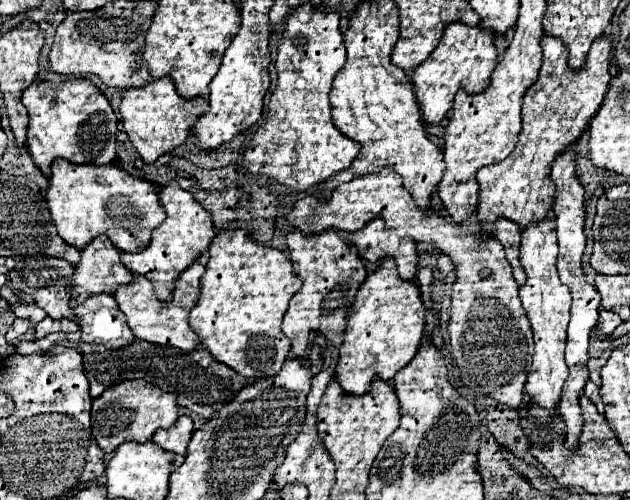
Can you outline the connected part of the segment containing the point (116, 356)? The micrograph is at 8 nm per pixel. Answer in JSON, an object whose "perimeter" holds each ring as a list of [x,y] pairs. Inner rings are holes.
{"perimeter":[[[81,332],[74,333],[52,333],[44,338],[35,341],[21,341],[17,345],[19,353],[43,353],[51,350],[60,339],[71,341],[83,355],[83,369],[91,385],[91,397],[97,399],[105,389],[111,385],[117,385],[127,379],[143,379],[151,385],[159,385],[161,389],[167,389],[169,393],[177,395],[177,401],[181,407],[187,407],[189,411],[211,419],[215,411],[219,411],[223,405],[233,401],[233,397],[253,379],[239,375],[231,367],[215,361],[211,353],[203,347],[193,349],[193,351],[183,351],[177,347],[167,347],[167,345],[155,345],[149,341],[133,341],[121,349],[107,349],[105,345],[97,343],[83,343]]]}

